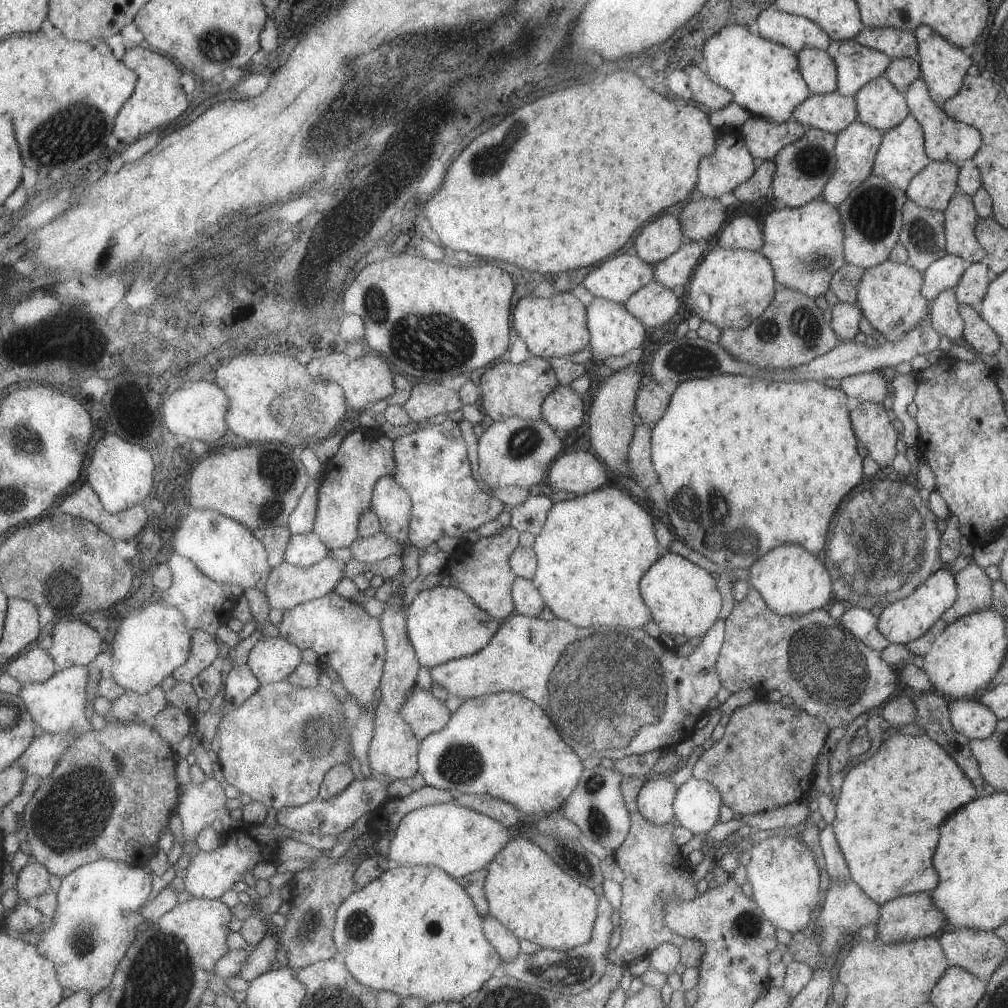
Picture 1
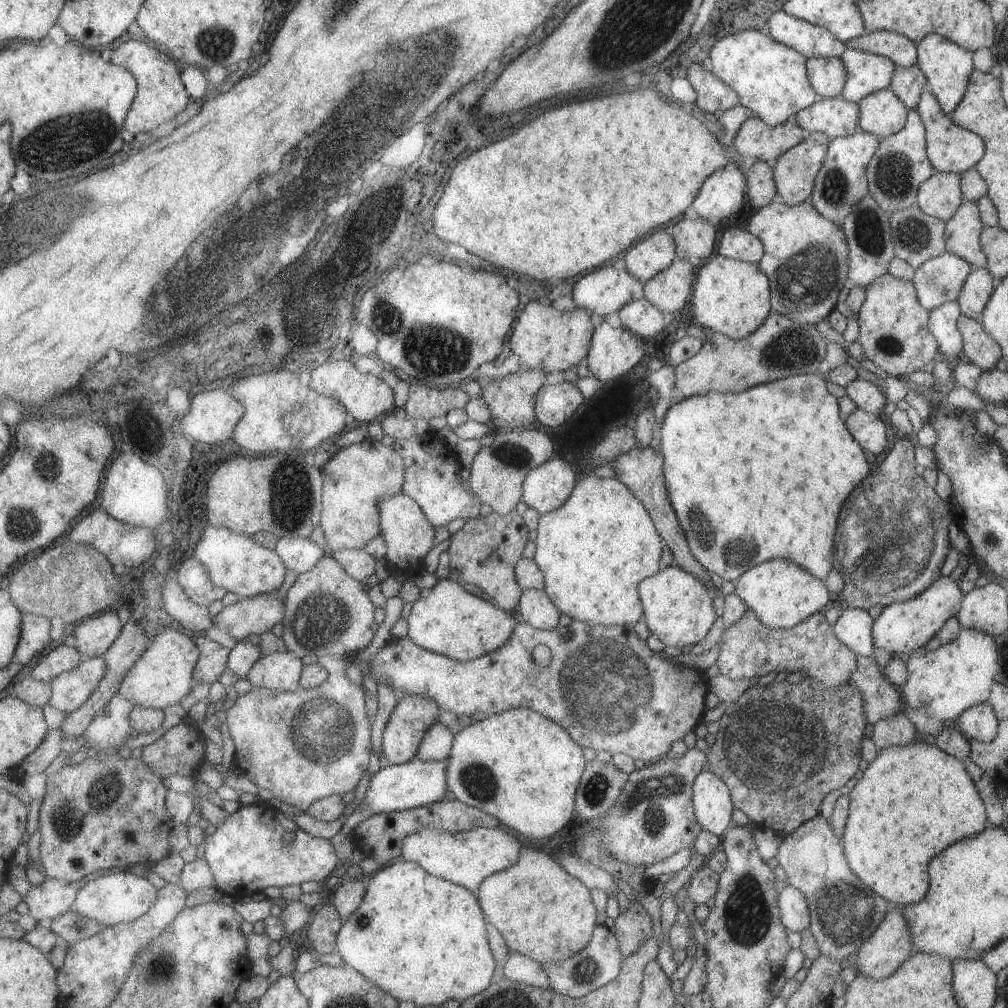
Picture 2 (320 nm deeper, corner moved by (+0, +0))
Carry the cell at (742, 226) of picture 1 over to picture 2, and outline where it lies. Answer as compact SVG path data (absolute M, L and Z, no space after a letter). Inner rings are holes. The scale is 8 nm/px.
M731 227L721 234L721 239L717 243L717 255L758 264L763 256L763 248L761 242L753 234Z

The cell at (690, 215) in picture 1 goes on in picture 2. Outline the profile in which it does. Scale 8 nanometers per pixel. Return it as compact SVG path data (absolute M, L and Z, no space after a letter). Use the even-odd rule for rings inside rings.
M697 216L684 218L671 228L671 237L675 246L676 259L708 260L715 246L716 227Z

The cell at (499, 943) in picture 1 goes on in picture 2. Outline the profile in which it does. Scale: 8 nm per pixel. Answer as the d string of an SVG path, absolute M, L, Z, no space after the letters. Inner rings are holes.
M510 952L509 956L507 956L507 960L502 965L502 975L507 980L513 980L513 982L549 989L549 980L547 980L542 966L531 960L531 958L517 952Z

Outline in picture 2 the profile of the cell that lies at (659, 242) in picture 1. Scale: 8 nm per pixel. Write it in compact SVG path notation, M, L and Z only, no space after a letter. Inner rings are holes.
M657 230L627 249L619 266L645 283L675 260L673 238L664 230Z

